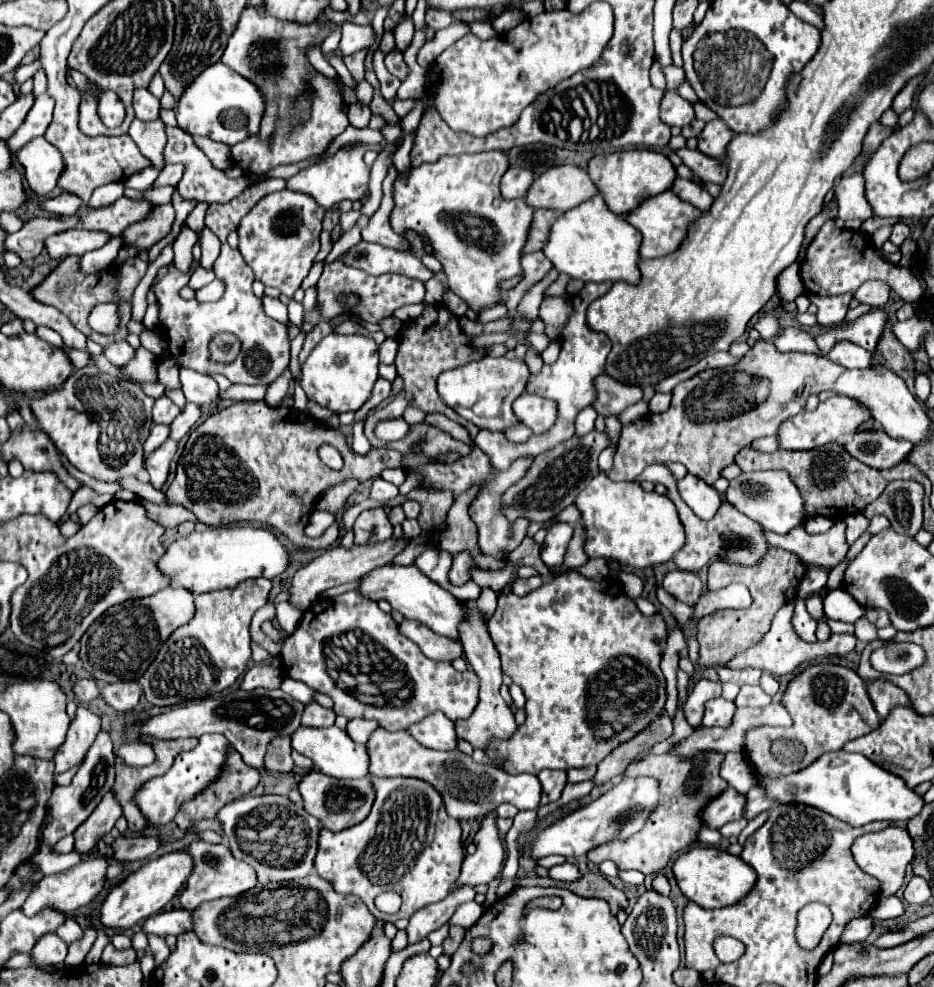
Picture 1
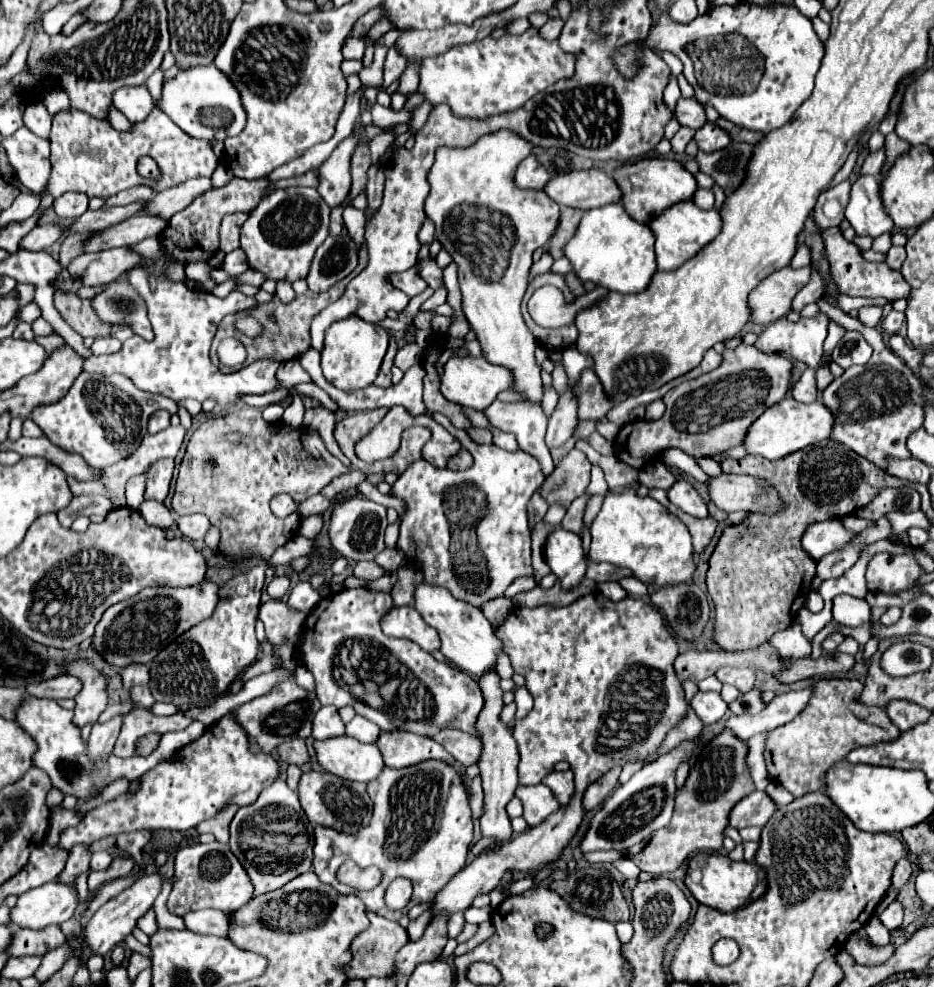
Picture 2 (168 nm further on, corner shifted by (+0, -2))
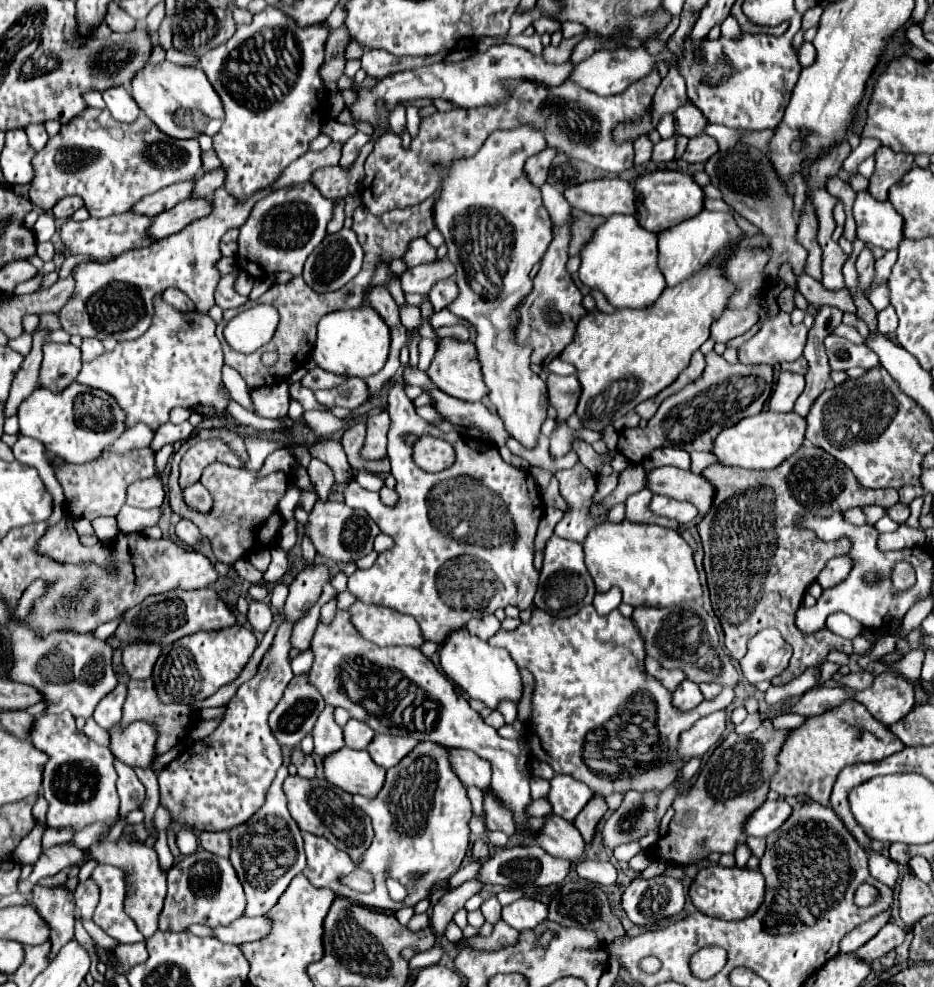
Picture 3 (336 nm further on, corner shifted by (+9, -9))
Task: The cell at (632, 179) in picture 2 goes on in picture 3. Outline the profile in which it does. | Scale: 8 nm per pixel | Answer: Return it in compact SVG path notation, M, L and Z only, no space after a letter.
M654 170L648 174L642 174L634 180L634 192L636 192L636 214L638 224L648 232L660 232L666 230L686 218L696 216L702 210L702 188L692 180L692 176L674 172L674 170Z

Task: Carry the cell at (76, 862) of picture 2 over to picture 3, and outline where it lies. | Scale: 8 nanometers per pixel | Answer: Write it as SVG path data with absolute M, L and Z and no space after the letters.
M36 884L32 896L42 918L50 922L50 930L52 930L50 958L54 958L54 954L74 936L74 908L76 906L74 906L72 892L66 888L66 884L52 886L52 888Z

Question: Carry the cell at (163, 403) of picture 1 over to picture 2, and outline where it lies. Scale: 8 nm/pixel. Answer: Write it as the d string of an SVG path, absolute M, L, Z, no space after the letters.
M155 411L147 423L147 431L153 435L153 433L159 433L163 431L167 425L169 425L169 411Z

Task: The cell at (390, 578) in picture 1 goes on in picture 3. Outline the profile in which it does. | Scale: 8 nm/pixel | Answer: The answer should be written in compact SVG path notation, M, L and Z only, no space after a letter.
M466 626L450 632L440 646L440 668L442 672L456 682L470 698L482 700L490 710L496 708L498 700L518 702L522 694L520 672L510 654L504 648L492 648L488 642L472 636Z

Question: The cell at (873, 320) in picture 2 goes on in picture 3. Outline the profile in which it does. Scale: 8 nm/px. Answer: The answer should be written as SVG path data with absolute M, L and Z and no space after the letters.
M840 324L840 326L834 330L834 334L838 334L838 336L844 336L844 338L848 338L848 340L850 340L850 342L854 342L854 344L862 344L862 342L864 342L864 338L860 336L860 332L858 332L854 326Z

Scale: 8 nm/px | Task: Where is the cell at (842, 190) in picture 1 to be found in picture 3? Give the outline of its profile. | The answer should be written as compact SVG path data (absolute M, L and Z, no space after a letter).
M866 190L856 194L852 214L856 220L856 236L866 246L880 246L884 250L898 248L902 236L902 218L890 208L890 202L878 202Z

